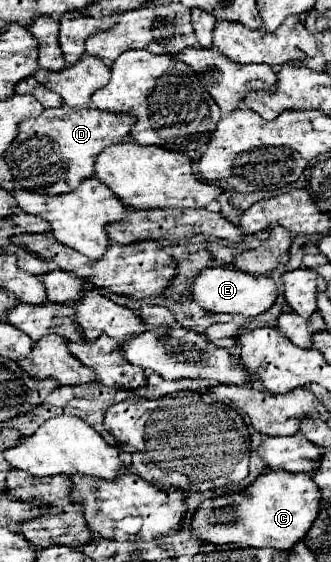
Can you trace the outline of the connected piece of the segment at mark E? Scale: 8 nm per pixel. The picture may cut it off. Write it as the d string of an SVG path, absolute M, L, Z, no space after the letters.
M216 266L216 268L204 268L200 270L194 280L192 280L192 290L190 290L190 300L196 302L198 306L206 308L208 312L230 312L230 314L244 314L244 316L258 316L266 312L276 296L276 284L266 278L266 276L252 276L228 266Z

